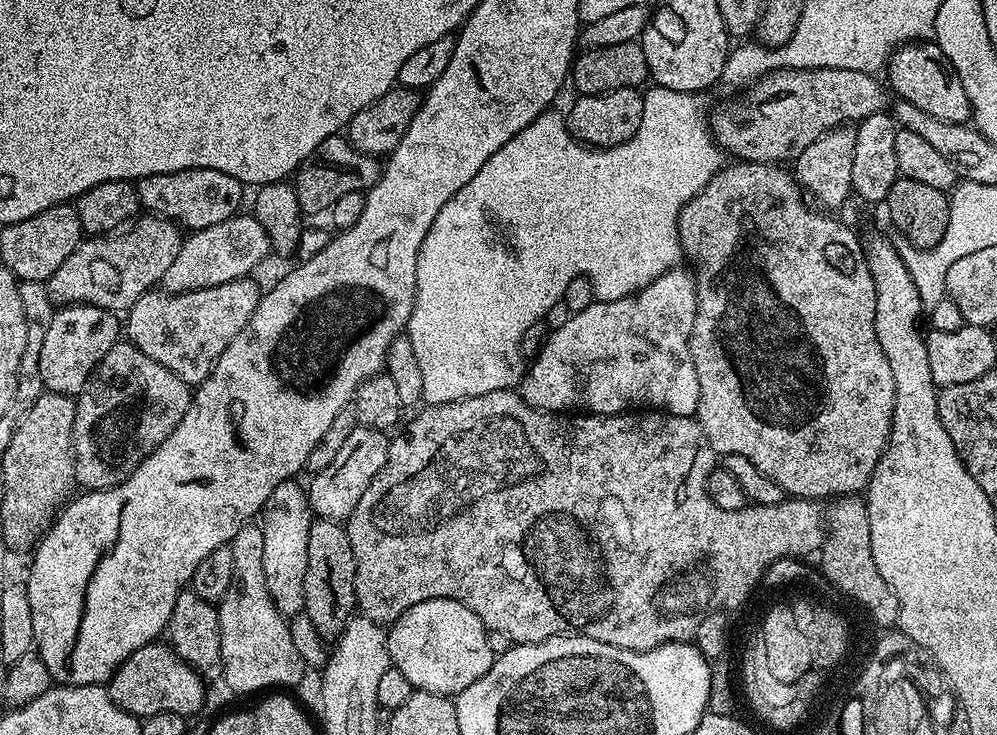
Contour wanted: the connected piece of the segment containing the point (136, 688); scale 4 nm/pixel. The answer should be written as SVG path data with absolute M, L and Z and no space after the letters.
M160 643L142 646L122 662L106 685L110 698L119 708L137 718L150 714L182 714L192 718L204 704L206 681L172 647Z

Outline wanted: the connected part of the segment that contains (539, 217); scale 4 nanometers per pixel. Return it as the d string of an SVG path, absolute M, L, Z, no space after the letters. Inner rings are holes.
M652 86L649 92L643 93L643 97L642 122L634 138L613 148L594 148L580 143L572 136L563 111L543 112L534 122L530 122L530 126L526 126L526 130L514 134L514 138L510 138L510 142L506 142L506 146L502 146L502 150L498 150L498 154L494 154L490 162L486 162L486 166L482 166L482 170L478 170L478 174L474 174L474 178L470 178L470 182L466 182L466 186L462 186L462 190L458 190L458 194L454 194L450 202L446 202L446 206L442 206L442 210L438 210L438 218L434 218L434 226L430 226L418 254L416 301L406 329L406 335L414 346L414 354L418 357L418 366L422 370L422 390L424 400L429 405L449 404L455 400L474 398L478 394L490 394L494 390L506 392L515 389L526 371L520 354L522 334L526 334L530 326L541 323L545 319L544 315L555 304L559 305L563 301L566 286L570 286L574 278L587 276L588 281L596 285L596 294L600 298L632 296L654 282L663 272L668 272L681 263L678 234L680 212L684 204L699 194L706 182L710 182L710 178L714 178L714 174L720 171L722 149L712 138L710 107L703 100L703 95Z

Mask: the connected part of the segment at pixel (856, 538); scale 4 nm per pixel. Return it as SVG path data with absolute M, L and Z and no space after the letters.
M859 495L837 496L827 505L826 511L832 515L832 534L828 540L825 568L829 576L840 584L845 591L850 591L857 599L864 600L872 607L873 619L871 623L895 625L900 619L900 607L894 590L878 574L878 566L874 566L874 559L868 551L868 523L870 514L867 503Z

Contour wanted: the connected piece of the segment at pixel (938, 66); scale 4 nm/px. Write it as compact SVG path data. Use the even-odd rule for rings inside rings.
M913 42L901 44L888 58L886 73L887 83L899 99L918 106L918 110L926 110L926 114L934 114L934 118L954 122L955 124L968 124L972 118L970 98L966 98L966 90L962 90L962 81L950 66L946 54L934 42Z

